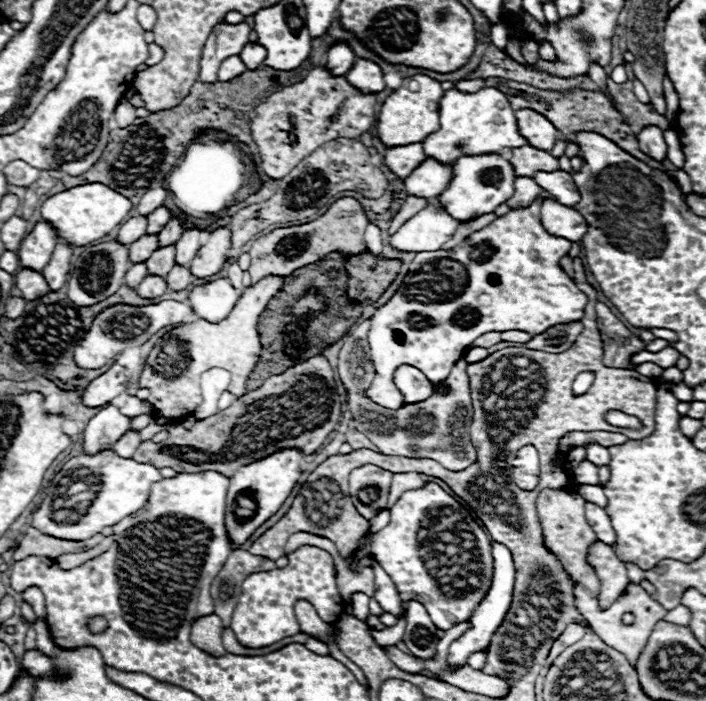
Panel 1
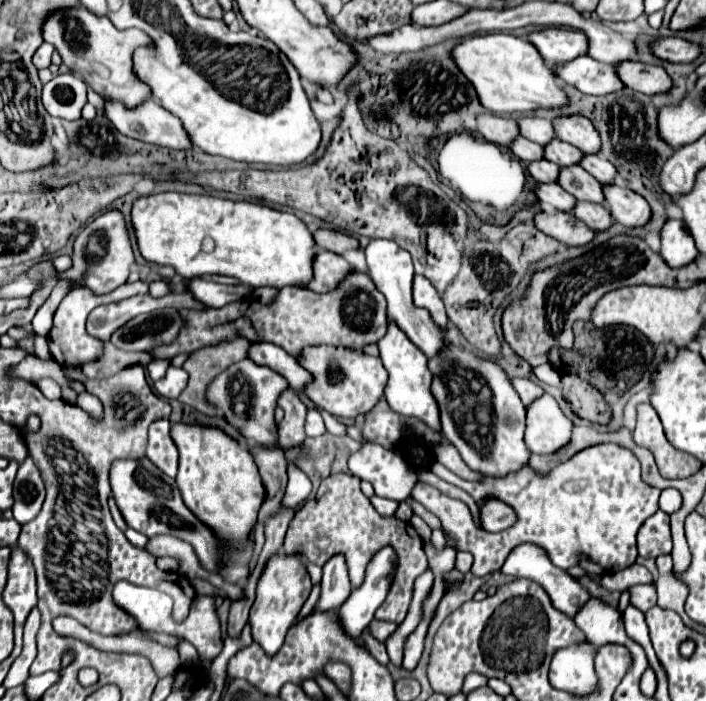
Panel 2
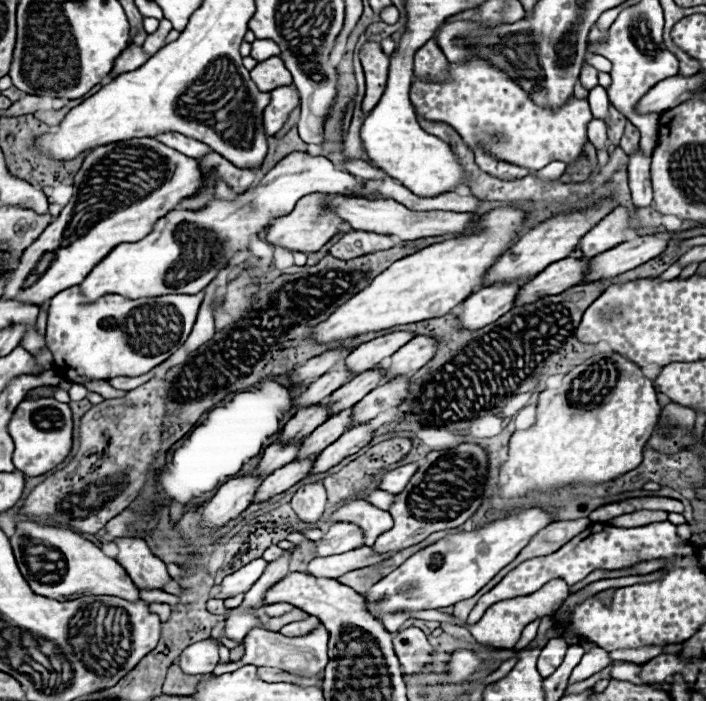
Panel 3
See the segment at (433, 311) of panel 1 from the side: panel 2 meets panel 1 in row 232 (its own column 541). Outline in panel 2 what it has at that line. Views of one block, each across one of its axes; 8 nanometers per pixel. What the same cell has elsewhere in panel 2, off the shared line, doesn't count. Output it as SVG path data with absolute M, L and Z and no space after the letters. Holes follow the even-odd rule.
M596 444L584 448L546 474L536 472L526 464L502 478L484 476L480 482L466 482L438 462L432 464L432 472L462 488L476 500L496 498L516 512L516 522L498 534L476 530L476 526L460 528L454 524L448 524L448 530L444 530L446 536L452 538L456 550L466 550L470 546L474 556L472 574L478 578L500 570L508 554L524 542L540 546L550 562L562 570L578 566L580 554L586 554L606 572L624 570L638 558L636 534L640 526L659 509L661 491L640 482L638 458L618 444Z

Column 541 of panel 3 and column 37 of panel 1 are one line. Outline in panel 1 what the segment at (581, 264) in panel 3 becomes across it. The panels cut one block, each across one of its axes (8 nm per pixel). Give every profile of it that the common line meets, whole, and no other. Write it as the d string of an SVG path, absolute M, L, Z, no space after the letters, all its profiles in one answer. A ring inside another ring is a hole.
M20 270L14 280L16 280L16 288L20 290L20 296L24 300L28 300L28 302L36 300L36 298L40 298L40 296L44 296L44 294L50 292L48 284L46 284L46 280L44 280L44 276L40 272Z

